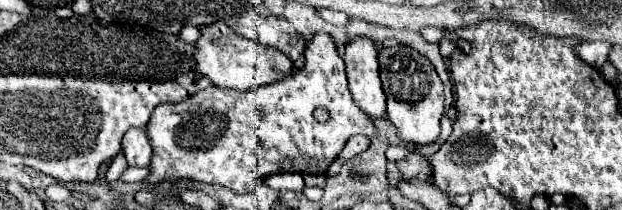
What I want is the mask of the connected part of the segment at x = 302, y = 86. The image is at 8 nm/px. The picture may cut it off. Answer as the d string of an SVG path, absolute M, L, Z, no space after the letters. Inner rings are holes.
M316 33L306 47L304 69L294 71L294 75L290 75L290 79L282 79L282 83L272 83L272 87L260 87L258 91L208 87L188 97L184 103L158 105L146 125L152 157L148 165L150 173L144 181L158 185L192 179L200 183L218 183L236 193L250 193L254 189L254 181L264 179L272 173L290 171L320 175L344 149L348 137L358 133L372 137L374 131L376 129L370 117L366 117L366 113L362 113L360 107L352 101L344 75L344 61L332 43L332 37L326 33ZM318 107L324 107L328 111L328 119L324 123L316 121L314 117L314 109Z

